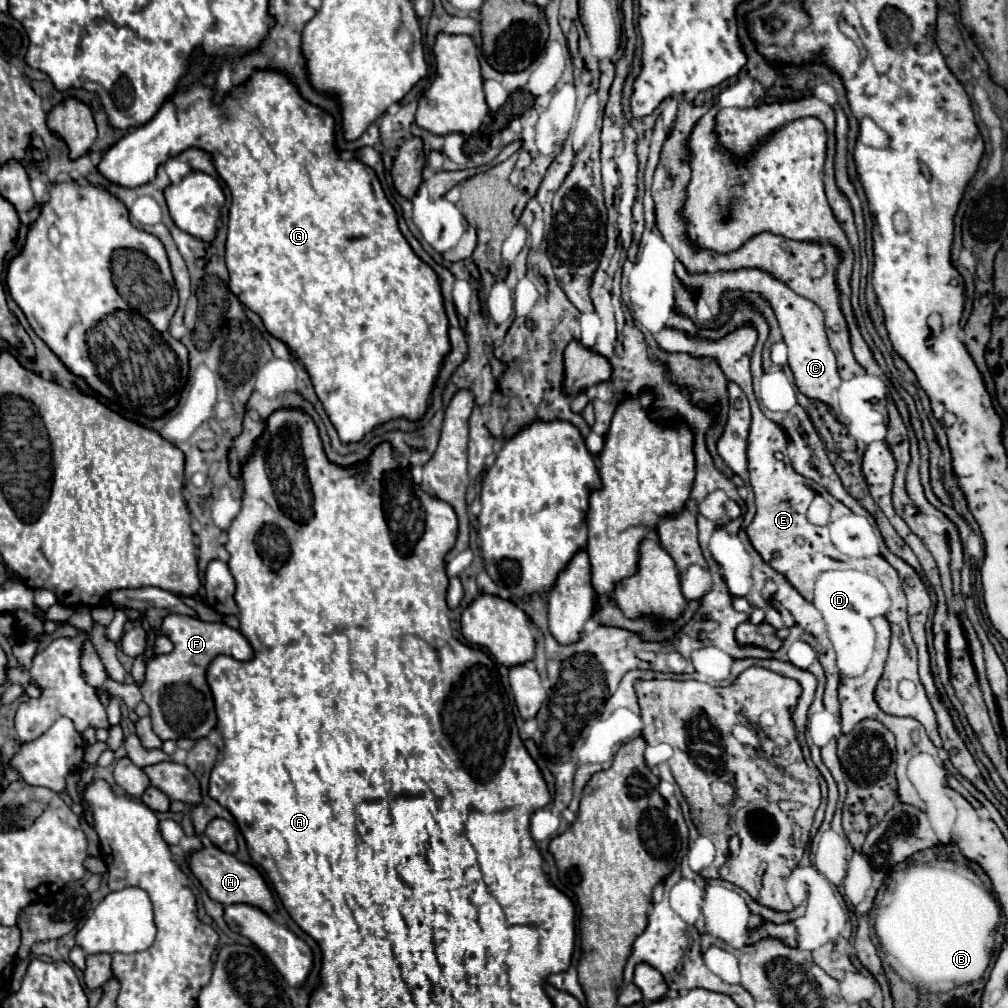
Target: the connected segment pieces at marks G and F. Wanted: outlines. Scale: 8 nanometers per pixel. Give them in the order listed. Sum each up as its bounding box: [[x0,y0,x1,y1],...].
[[100,69,448,443],[140,613,254,741]]

